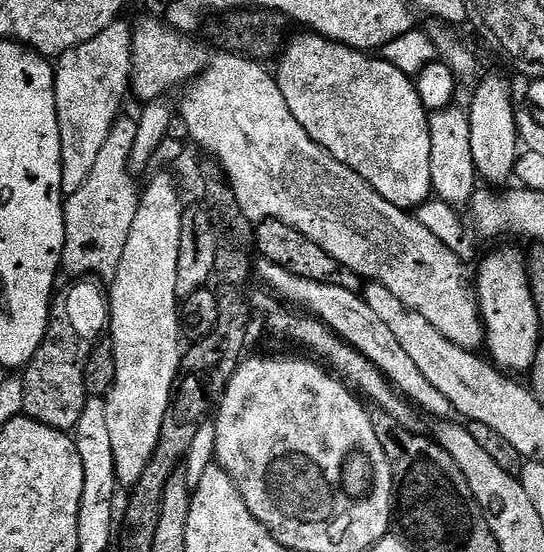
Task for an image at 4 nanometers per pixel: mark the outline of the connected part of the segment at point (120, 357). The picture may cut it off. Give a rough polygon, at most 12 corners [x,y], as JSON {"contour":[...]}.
{"contour":[[145,187],[109,285],[115,479],[134,487],[181,377],[183,201]]}

